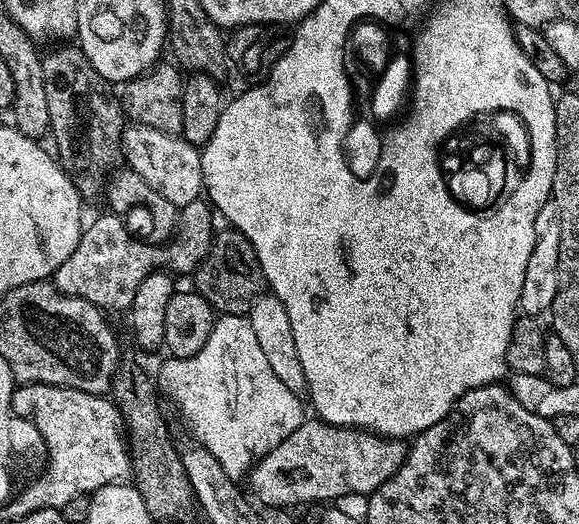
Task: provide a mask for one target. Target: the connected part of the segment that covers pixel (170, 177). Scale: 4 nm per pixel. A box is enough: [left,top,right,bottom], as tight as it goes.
[121,124,203,209]

